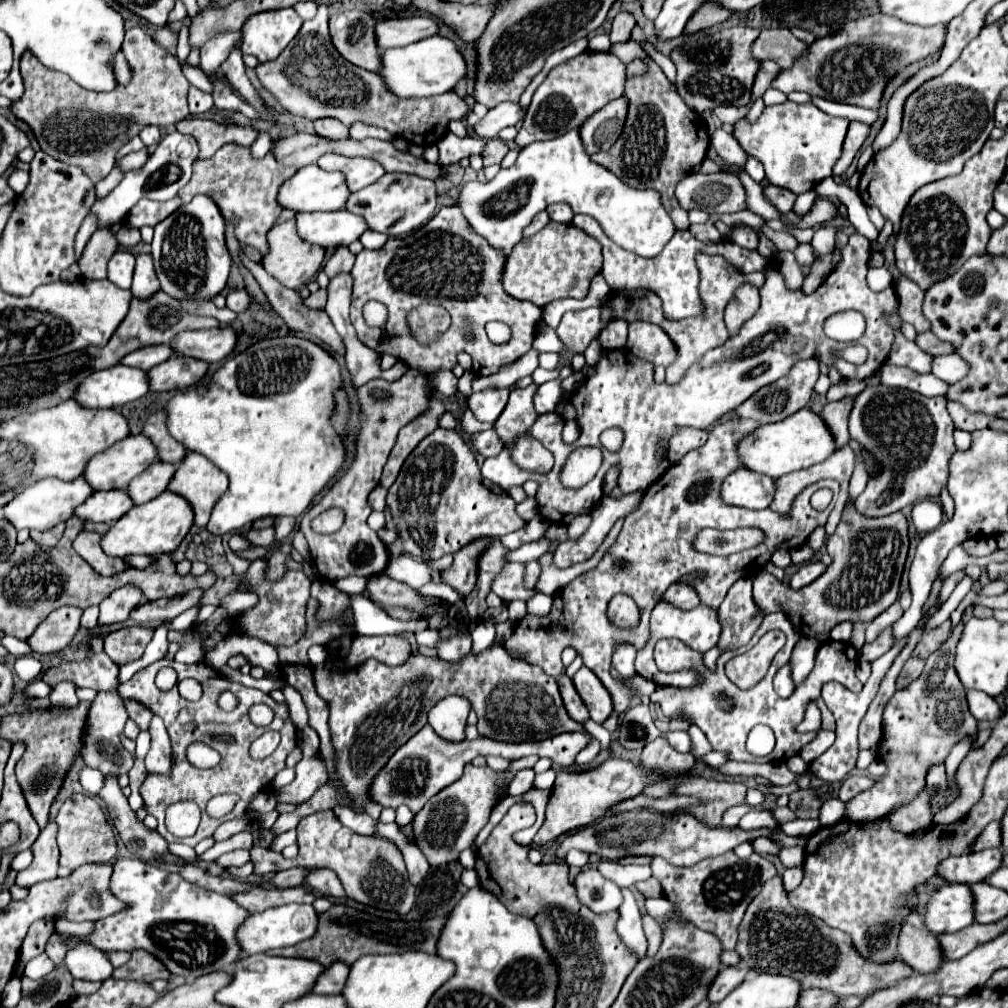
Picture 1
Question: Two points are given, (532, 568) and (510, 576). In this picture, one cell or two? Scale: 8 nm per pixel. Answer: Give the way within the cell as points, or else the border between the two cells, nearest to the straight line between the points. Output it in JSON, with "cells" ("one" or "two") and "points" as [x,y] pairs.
{"cells":"two","points":[[524,564],[524,584],[526,588],[534,590]]}

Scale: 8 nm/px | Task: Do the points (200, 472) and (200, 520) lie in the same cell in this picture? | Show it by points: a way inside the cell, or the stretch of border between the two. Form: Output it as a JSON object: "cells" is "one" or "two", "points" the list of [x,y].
{"cells":"one","points":[[200,496]]}

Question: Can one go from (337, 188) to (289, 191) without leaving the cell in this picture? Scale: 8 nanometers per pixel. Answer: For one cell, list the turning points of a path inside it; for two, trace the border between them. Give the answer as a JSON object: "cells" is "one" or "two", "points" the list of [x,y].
{"cells":"one","points":[[314,189]]}

